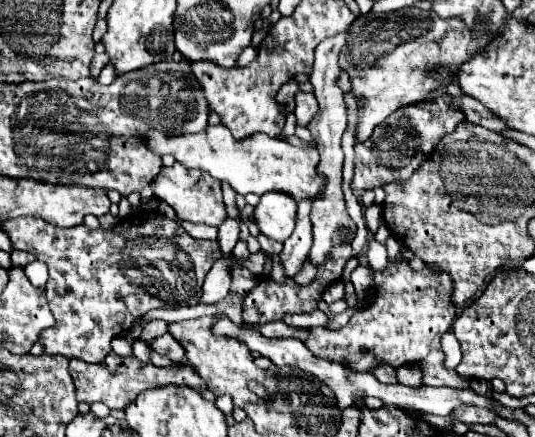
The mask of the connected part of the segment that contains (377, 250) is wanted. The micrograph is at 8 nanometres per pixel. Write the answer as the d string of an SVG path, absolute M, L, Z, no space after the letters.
M373 238L371 244L369 244L367 260L369 260L369 266L371 266L371 268L377 268L377 270L385 270L387 262L389 262L389 260L387 260L387 250L385 250L385 246L379 244L379 242L375 242L375 238Z

